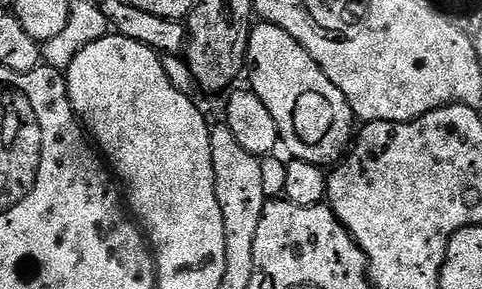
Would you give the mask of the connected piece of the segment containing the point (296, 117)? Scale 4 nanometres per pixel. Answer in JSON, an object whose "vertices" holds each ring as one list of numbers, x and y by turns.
{"vertices":[[258,23,250,30,248,39,248,51,246,52,246,69,248,77,250,73,249,88,253,89,255,95,268,107,268,112,272,114,272,119,276,119,276,127,281,144,286,145,290,152,289,156,296,161,304,163,316,163,323,167,333,166,342,160,344,154,352,144,352,138,356,133,356,118,348,99,344,99,344,91,320,71,316,59,288,35,279,25,268,25]]}

